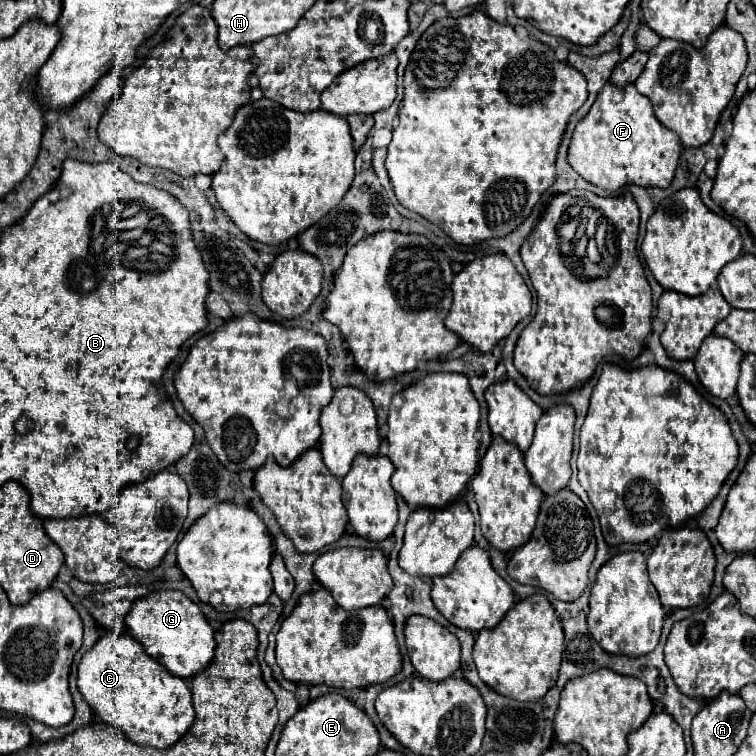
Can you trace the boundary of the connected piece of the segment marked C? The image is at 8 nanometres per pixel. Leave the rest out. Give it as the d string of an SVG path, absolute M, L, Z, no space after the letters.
M109 631L88 649L78 665L78 689L103 723L120 727L138 745L170 747L194 723L192 693L184 679L166 671L130 635Z

